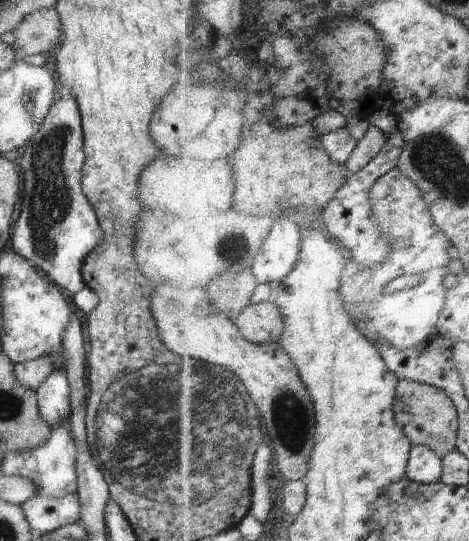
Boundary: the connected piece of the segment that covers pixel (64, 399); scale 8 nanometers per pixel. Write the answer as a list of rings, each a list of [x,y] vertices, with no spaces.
[[[63,366],[53,368],[35,390],[41,418],[51,427],[65,421],[70,414],[70,388]]]

